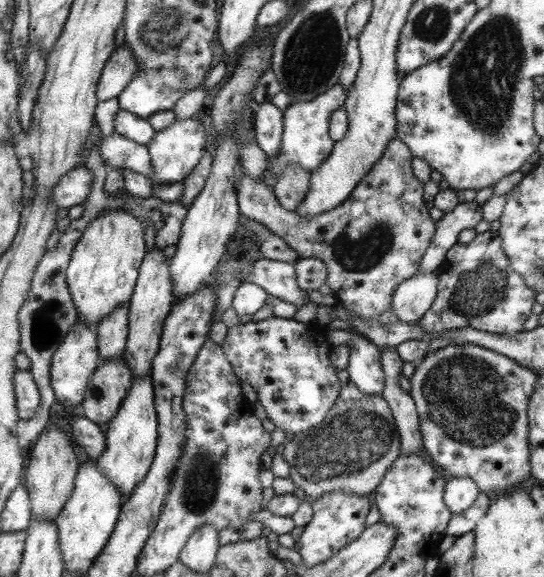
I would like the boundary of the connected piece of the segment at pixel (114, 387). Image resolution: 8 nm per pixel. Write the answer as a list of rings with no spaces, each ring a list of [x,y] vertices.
[[[122,355],[111,361],[99,363],[87,382],[84,398],[78,407],[80,415],[105,428],[118,412],[118,407],[122,405],[122,400],[125,399],[131,384],[132,375],[124,364]]]

